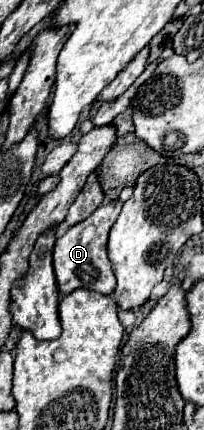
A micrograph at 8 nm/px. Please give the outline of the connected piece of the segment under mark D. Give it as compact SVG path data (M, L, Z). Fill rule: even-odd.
M110 200L94 210L86 220L70 226L66 234L62 234L56 240L54 246L54 274L56 282L62 294L72 292L72 288L86 288L100 294L112 294L116 286L116 278L112 274L112 266L106 254L106 242L108 242L108 230L112 228L114 220L118 218L122 208L122 200Z

